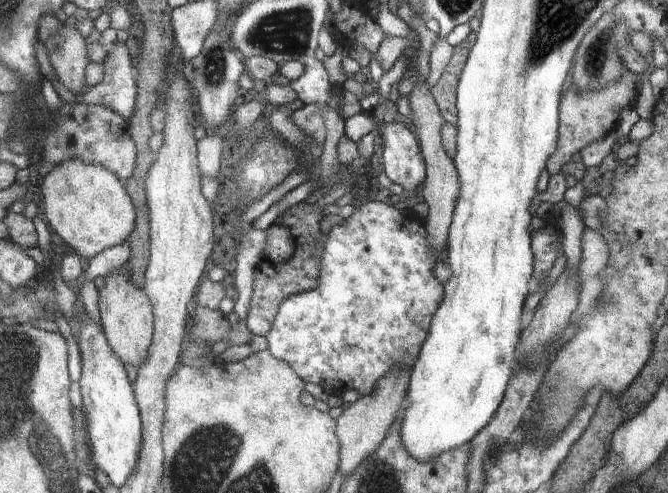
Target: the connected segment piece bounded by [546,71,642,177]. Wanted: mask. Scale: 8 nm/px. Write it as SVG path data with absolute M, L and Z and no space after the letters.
M626 71L618 83L610 83L608 87L594 93L584 95L578 93L572 86L565 89L564 97L560 102L561 110L556 150L554 154L550 154L548 166L546 166L549 177L559 173L562 166L571 160L573 154L582 150L590 142L594 142L596 138L602 138L604 134L614 128L614 124L618 122L618 112L624 106L628 106L632 98L638 98L641 84L640 76Z

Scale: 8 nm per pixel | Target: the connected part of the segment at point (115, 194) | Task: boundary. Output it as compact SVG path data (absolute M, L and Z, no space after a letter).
M68 159L54 167L42 186L49 224L80 256L94 258L130 240L137 222L136 205L126 183L106 165Z

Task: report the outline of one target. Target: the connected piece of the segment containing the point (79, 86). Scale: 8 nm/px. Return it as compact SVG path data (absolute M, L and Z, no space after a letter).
M63 23L60 30L47 40L49 58L62 82L77 98L86 90L86 71L90 64L88 42L76 27Z

